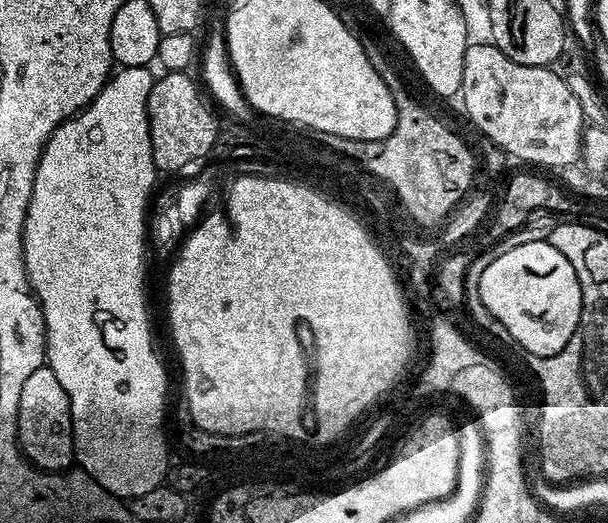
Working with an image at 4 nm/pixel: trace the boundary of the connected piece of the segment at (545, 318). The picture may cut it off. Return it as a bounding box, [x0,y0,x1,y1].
[480,240,585,356]

